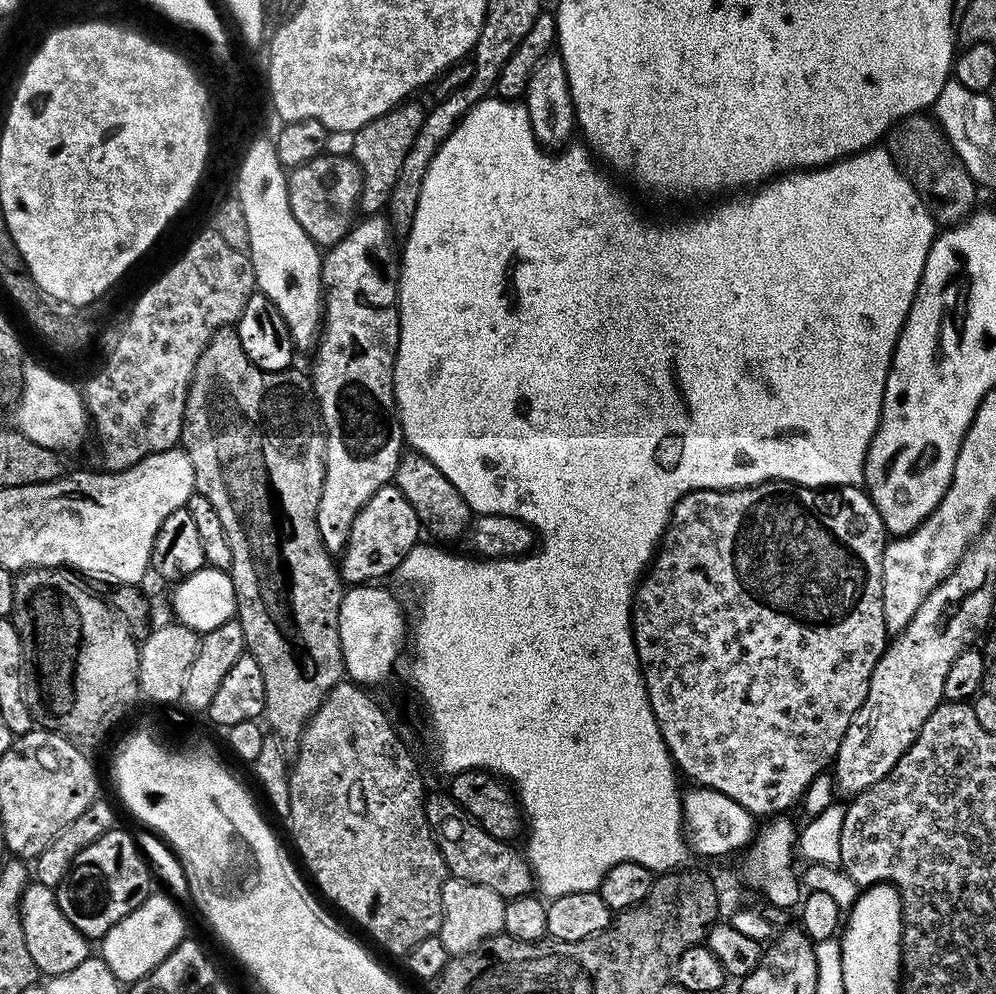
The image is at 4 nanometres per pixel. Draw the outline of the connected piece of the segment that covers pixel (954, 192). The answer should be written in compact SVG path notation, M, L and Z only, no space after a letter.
M931 115L908 116L893 124L886 137L886 147L894 162L900 165L904 177L911 180L920 193L922 202L937 225L955 226L972 215L977 207L978 185L972 180L962 158L951 148L943 130Z

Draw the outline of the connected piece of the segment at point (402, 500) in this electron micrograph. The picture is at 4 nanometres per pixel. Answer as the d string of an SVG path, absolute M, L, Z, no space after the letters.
M395 483L382 486L370 498L370 502L366 502L366 506L362 506L362 510L354 518L354 526L350 526L350 538L346 542L343 552L338 556L338 567L340 569L340 578L348 586L363 586L373 582L380 582L383 576L388 576L399 569L400 563L406 558L406 554L410 554L410 550L417 547L416 540L422 536L422 525L418 514L414 514L414 506L410 506L410 502L406 502L406 494L402 494L402 490L396 488Z

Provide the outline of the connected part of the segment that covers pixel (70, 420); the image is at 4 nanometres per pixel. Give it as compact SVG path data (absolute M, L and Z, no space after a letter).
M25 363L22 368L22 383L18 388L20 401L16 404L15 431L21 432L30 442L63 450L76 448L90 436L90 417L88 408L79 387L75 388L68 380L55 376L40 364Z

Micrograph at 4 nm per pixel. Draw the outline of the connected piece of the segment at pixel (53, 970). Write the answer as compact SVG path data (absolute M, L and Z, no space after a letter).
M29 882L24 887L20 899L20 921L22 934L26 938L26 950L30 950L30 958L34 958L37 973L44 975L45 972L45 977L48 978L66 974L90 957L89 937L81 934L74 926L74 922L70 922L70 918L62 914L53 889Z

